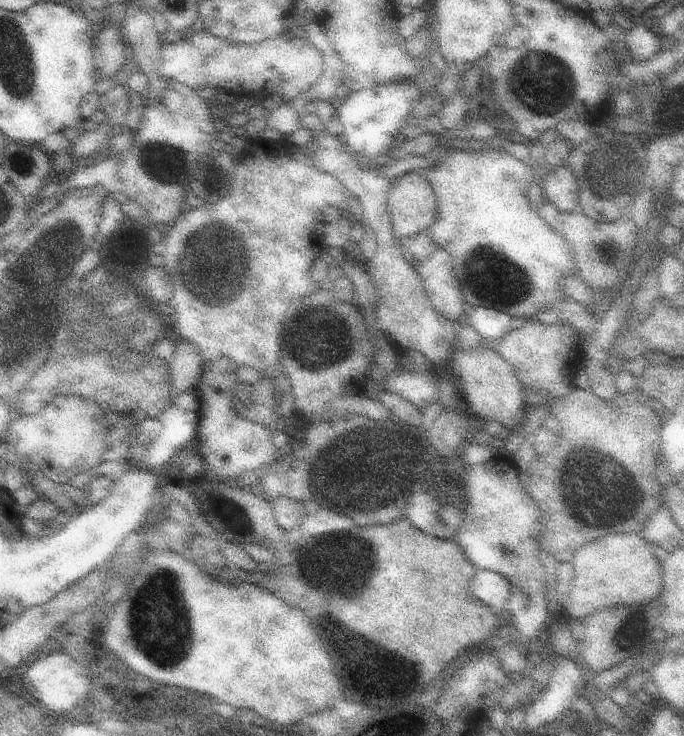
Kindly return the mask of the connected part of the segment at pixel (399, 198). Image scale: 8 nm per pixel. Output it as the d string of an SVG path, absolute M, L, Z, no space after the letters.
M409 172L399 178L391 178L391 188L387 192L387 212L391 218L391 228L397 240L411 238L419 232L429 232L437 220L437 202L429 180L423 178L423 172Z

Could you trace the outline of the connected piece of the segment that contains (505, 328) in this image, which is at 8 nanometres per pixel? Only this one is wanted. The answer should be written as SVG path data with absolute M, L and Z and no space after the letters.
M471 306L467 310L467 324L485 340L485 342L499 342L503 334L513 330L513 318L493 310L493 308L481 308Z

